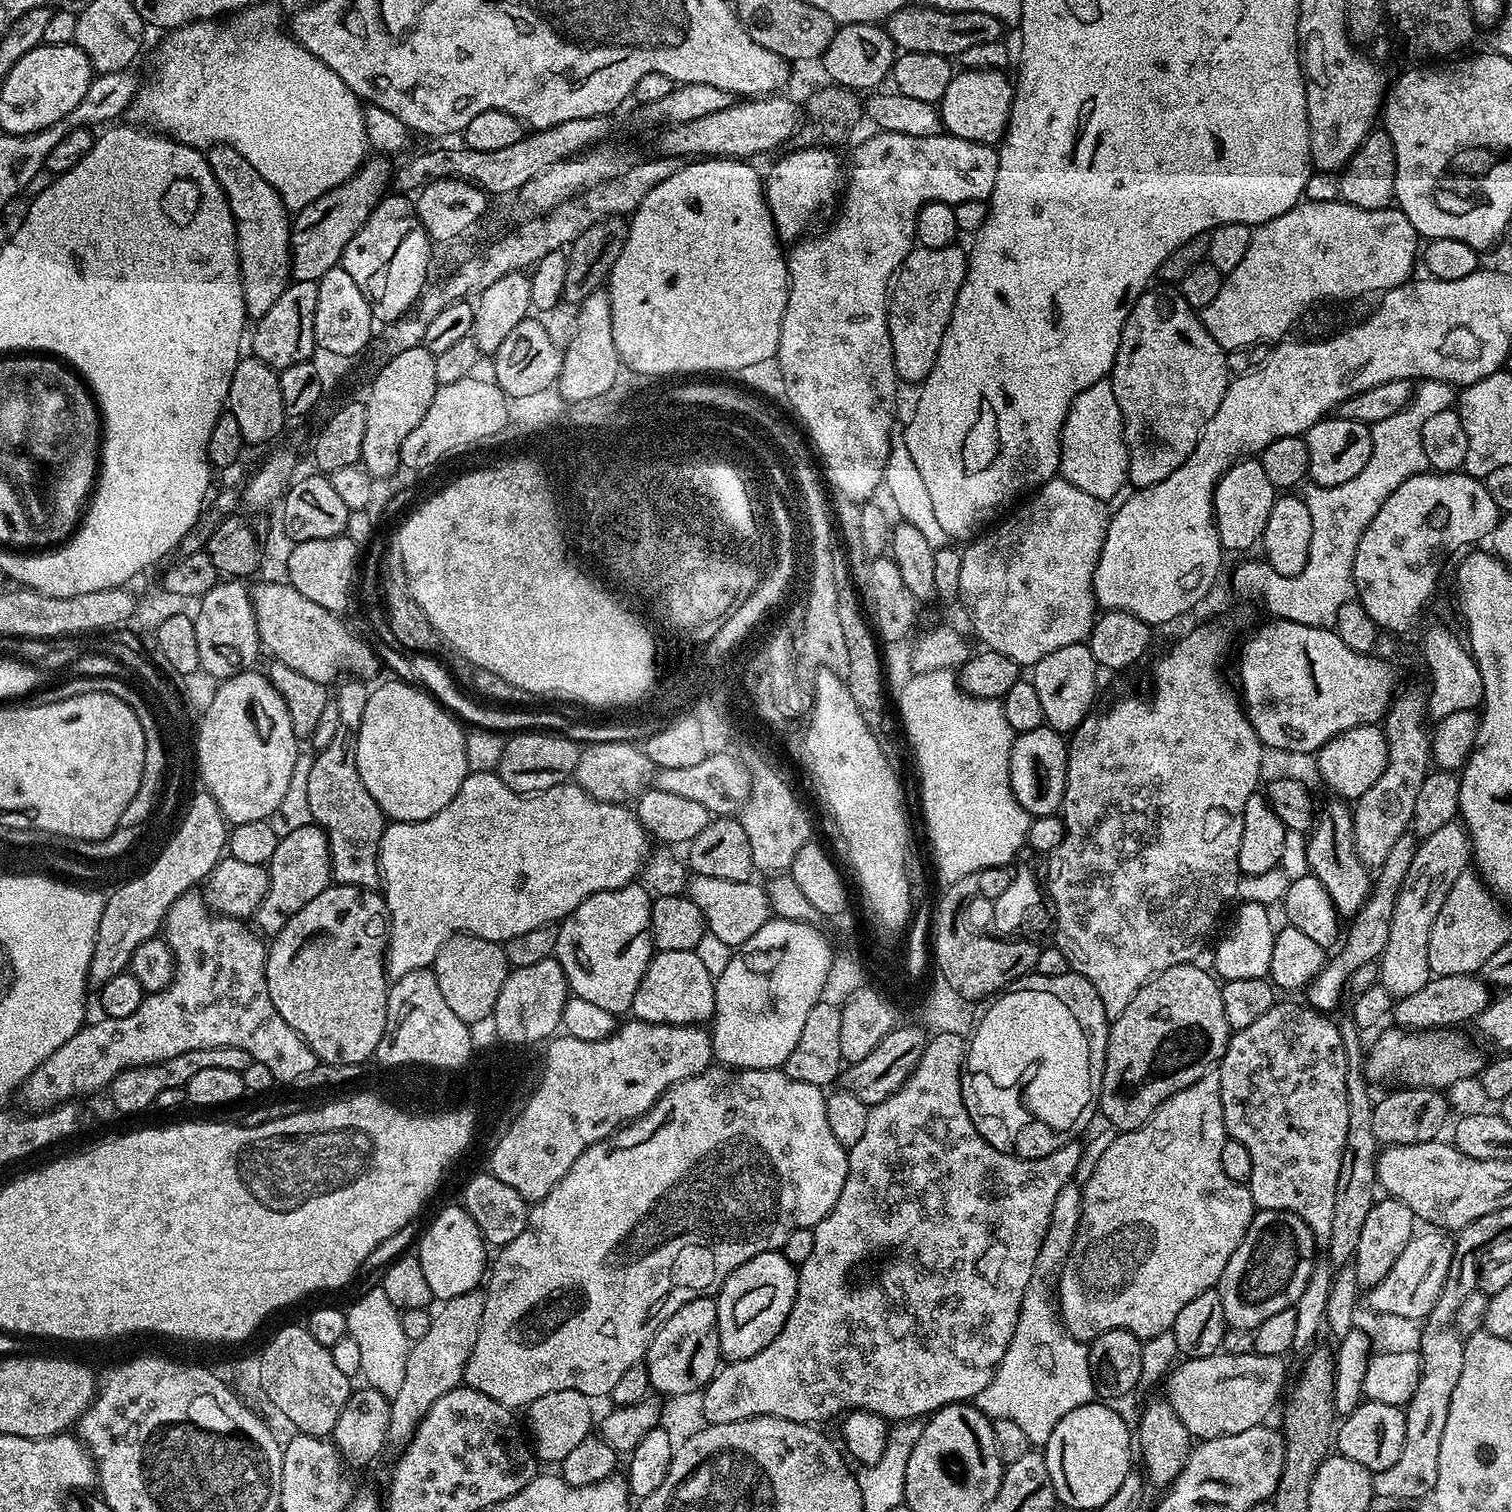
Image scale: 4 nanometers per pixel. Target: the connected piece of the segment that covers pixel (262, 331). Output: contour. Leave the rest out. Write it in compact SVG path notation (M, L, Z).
M292 280L287 290L282 294L282 298L278 298L278 302L274 302L274 306L270 306L270 310L266 310L266 314L262 314L262 318L255 321L254 327L250 332L250 344L252 340L251 355L255 359L266 362L266 366L277 370L286 366L298 366L298 362L306 362L311 360L316 350L316 335L314 334L314 309L318 307L318 286L315 280Z

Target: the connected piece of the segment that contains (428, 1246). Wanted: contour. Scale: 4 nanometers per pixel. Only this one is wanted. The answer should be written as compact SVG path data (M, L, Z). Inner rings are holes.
M459 1203L442 1209L429 1222L428 1229L419 1237L418 1246L419 1244L418 1255L422 1262L422 1270L426 1273L426 1282L437 1301L458 1298L458 1294L474 1292L481 1287L486 1276L490 1252L474 1218L470 1218L468 1211Z

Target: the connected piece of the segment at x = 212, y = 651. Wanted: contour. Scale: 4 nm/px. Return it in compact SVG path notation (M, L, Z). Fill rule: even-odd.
M240 578L221 579L198 600L200 609L194 612L194 630L198 637L198 662L203 675L216 676L217 681L228 680L239 672L257 667L256 659L262 655L255 607L249 585Z

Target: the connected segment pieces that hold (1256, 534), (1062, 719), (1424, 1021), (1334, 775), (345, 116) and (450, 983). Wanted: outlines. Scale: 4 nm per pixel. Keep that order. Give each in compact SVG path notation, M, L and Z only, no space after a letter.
M1245 458L1230 466L1226 474L1216 483L1212 499L1212 514L1216 518L1216 529L1221 549L1232 552L1244 552L1261 543L1264 539L1266 521L1270 518L1270 510L1274 506L1278 489L1266 478L1266 470L1262 470L1259 459Z
M1087 643L1062 646L1054 654L1046 654L1036 664L1031 665L1030 679L1038 693L1044 724L1061 734L1071 734L1089 719L1092 703L1096 700L1096 672L1098 665Z
M1444 975L1435 976L1428 980L1426 986L1418 990L1415 994L1399 997L1393 1005L1393 1023L1409 1031L1444 1030L1454 1028L1464 1022L1471 1023L1480 1016L1482 1010L1489 1006L1492 1001L1492 992L1481 977L1477 975Z
M1374 724L1354 726L1325 742L1315 753L1314 760L1321 778L1336 791L1333 793L1345 801L1355 802L1382 778L1382 770L1386 770L1388 747L1383 727Z
M257 2L253 8L244 8L241 12L229 15L223 22L219 19L196 20L193 24L183 24L180 28L171 29L165 36L168 37L161 42L160 49L156 52L156 69L153 70L148 85L145 88L143 85L138 92L139 123L157 134L163 134L191 148L207 150L214 144L225 144L238 150L238 154L242 154L242 158L246 158L246 162L250 162L250 166L254 166L254 170L258 170L258 174L262 174L262 178L266 178L266 182L270 182L270 186L278 190L289 213L300 212L310 206L310 202L322 198L322 194L334 190L339 184L345 184L369 155L364 108L360 97L350 91L346 82L342 82L342 78L338 78L338 74L334 74L334 70L330 70L326 62L314 58L310 50L293 40L285 29L284 32L280 29L280 12L274 5Z
M453 934L440 947L436 961L430 967L438 978L442 998L446 998L450 1010L469 1026L476 1026L479 1020L487 1016L489 1019L495 1013L498 994L502 994L502 986L510 971L503 947L497 941L467 934Z

